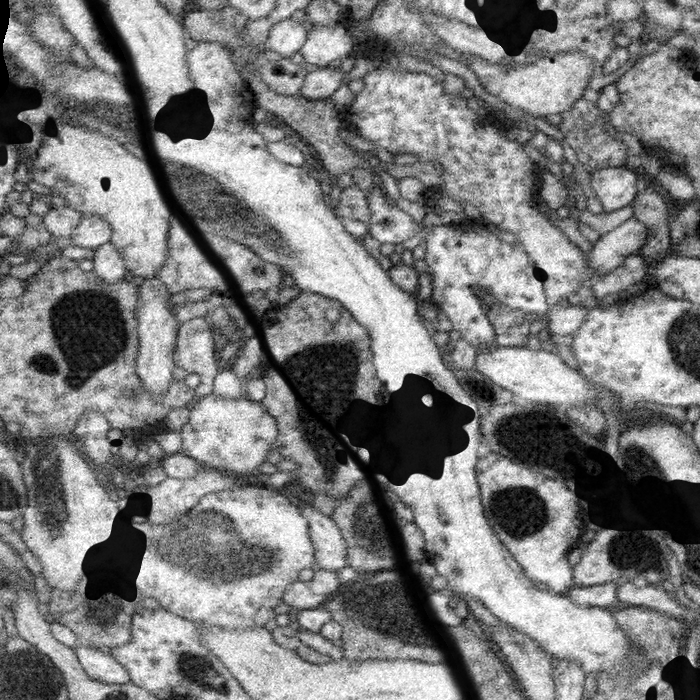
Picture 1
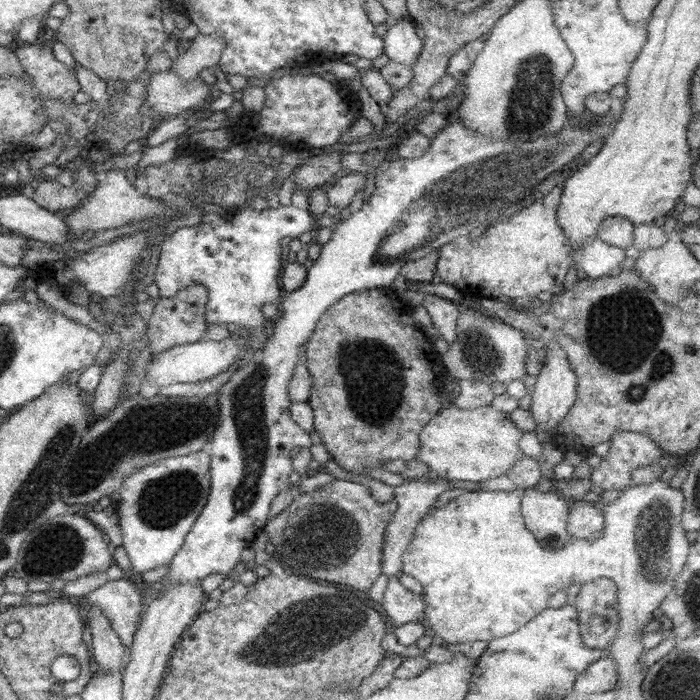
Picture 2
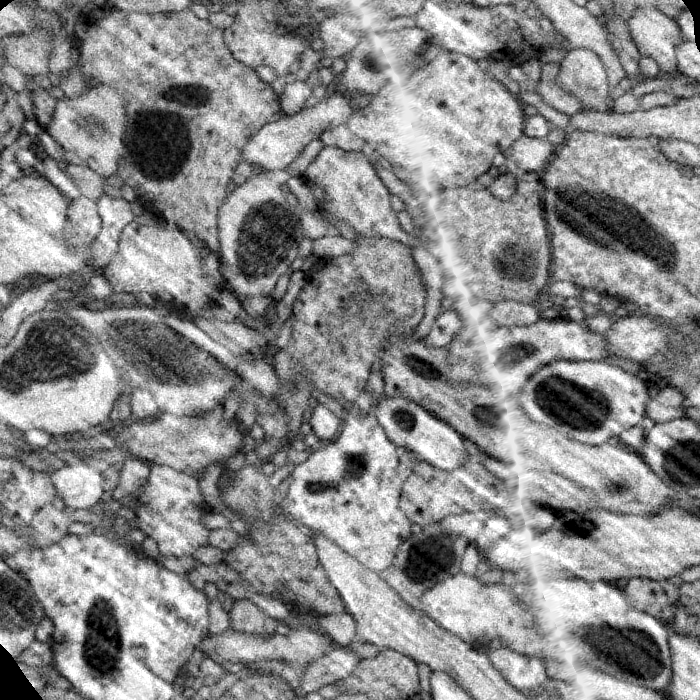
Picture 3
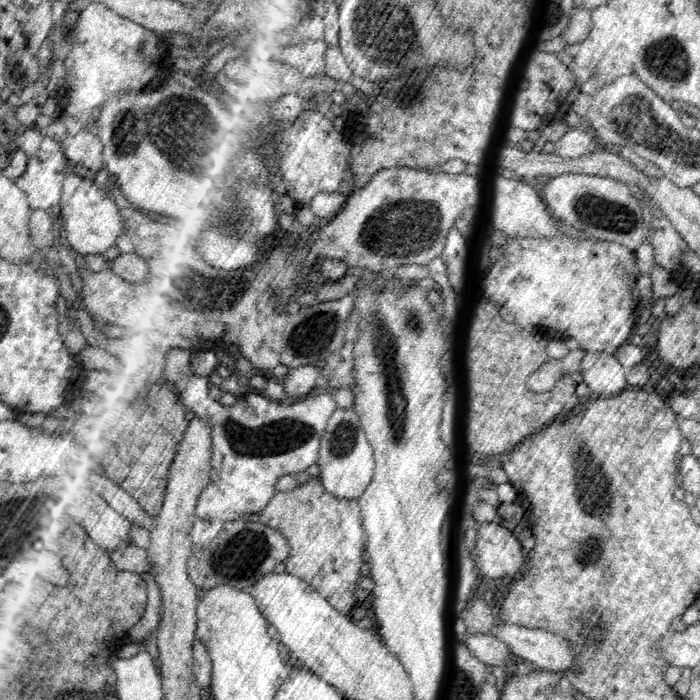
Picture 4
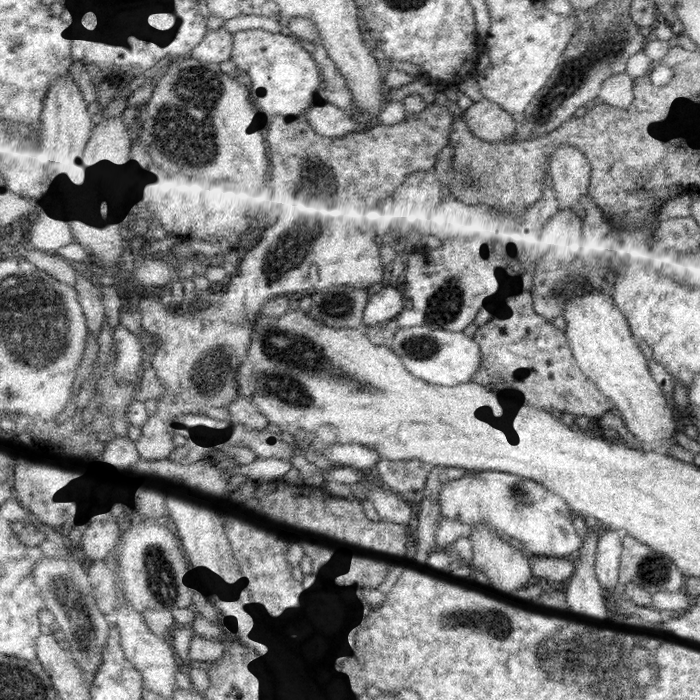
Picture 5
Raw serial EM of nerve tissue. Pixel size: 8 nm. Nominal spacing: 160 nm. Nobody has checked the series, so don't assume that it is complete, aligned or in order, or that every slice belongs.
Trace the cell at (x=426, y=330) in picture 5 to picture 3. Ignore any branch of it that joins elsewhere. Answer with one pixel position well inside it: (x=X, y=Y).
(x=432, y=441)

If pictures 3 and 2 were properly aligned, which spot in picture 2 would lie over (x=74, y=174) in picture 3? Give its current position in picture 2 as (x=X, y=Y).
(x=652, y=242)

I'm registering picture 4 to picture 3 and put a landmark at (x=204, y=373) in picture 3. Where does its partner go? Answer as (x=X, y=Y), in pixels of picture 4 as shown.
(x=247, y=265)

